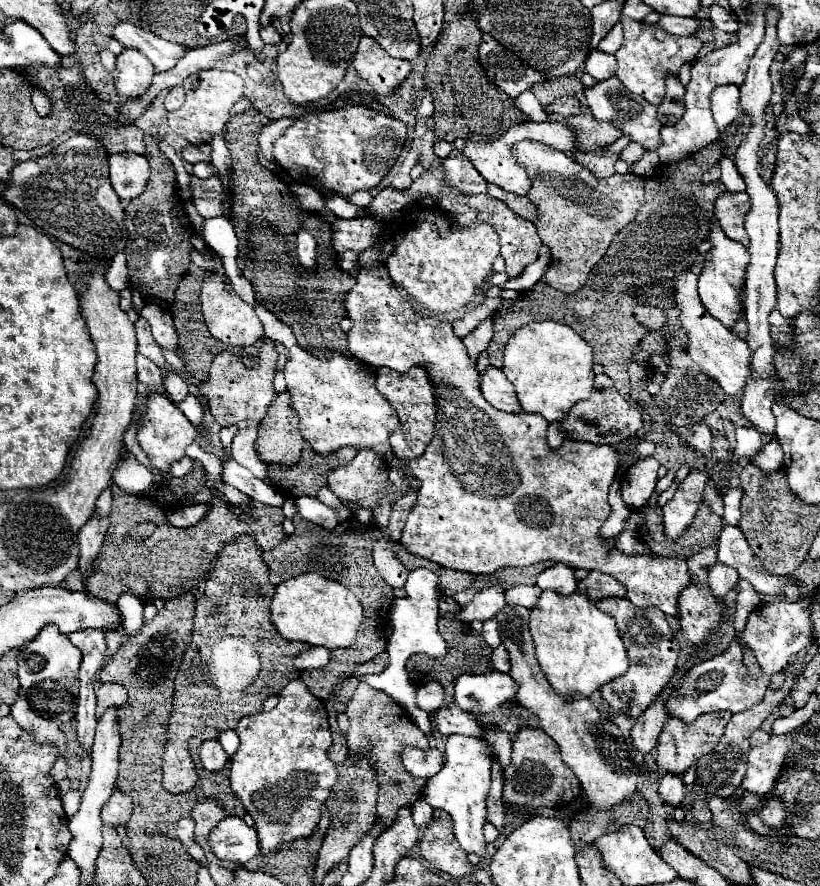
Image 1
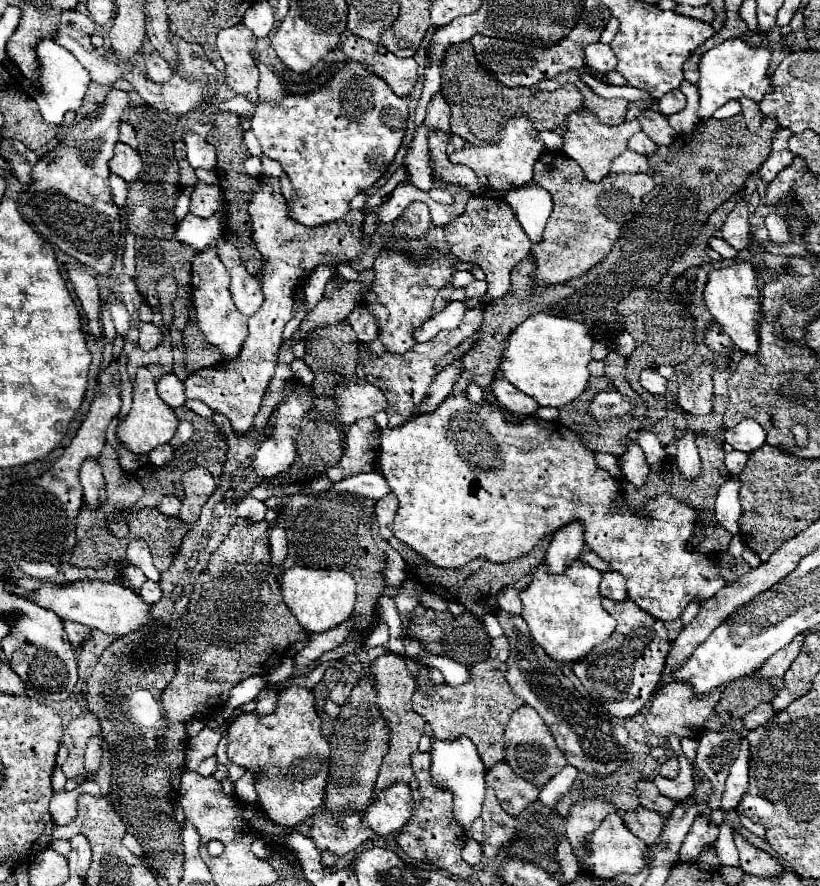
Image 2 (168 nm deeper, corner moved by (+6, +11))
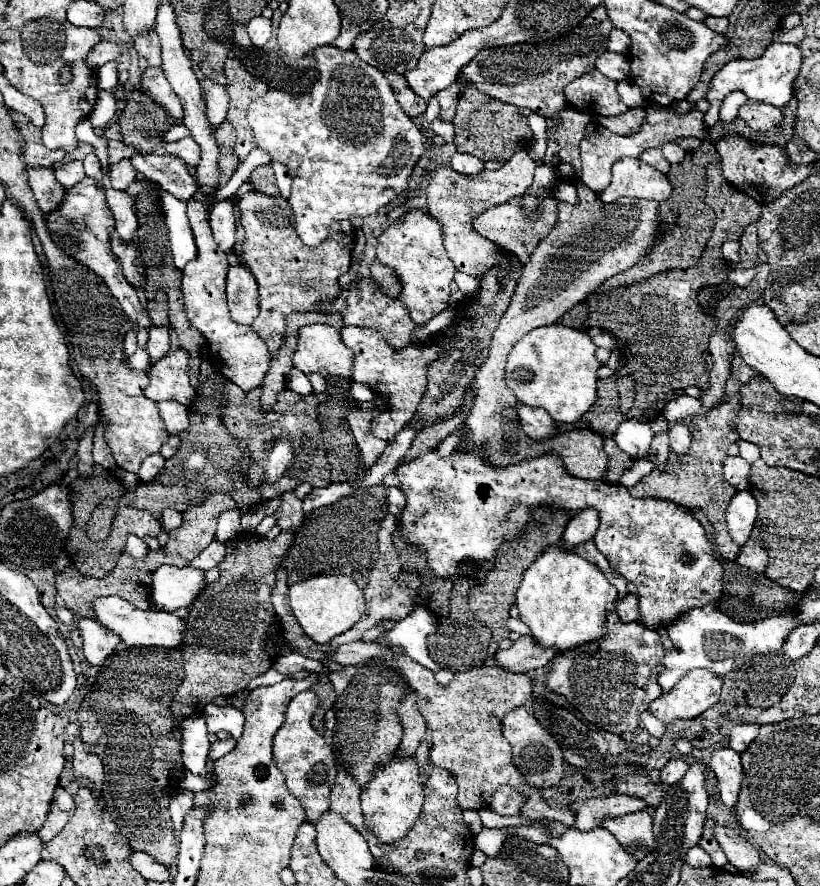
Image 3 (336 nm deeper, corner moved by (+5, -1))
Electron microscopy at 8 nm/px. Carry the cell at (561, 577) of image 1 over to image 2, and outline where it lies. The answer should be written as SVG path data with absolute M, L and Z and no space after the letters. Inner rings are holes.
M573 520L569 524L565 524L563 528L559 528L553 534L551 546L547 550L547 566L553 574L563 572L583 550L585 538L583 538L583 524L581 520Z

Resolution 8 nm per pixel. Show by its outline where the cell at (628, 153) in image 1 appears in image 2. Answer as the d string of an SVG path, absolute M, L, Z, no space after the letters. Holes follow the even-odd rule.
M637 132L635 136L631 136L627 146L629 146L631 150L639 152L639 154L645 154L645 156L649 156L649 154L657 152L657 144L655 144L655 142L645 134L645 132Z

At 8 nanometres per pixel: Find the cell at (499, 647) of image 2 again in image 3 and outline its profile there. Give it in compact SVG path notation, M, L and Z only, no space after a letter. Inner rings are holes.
M520 636L508 650L498 650L494 654L494 666L510 672L530 672L546 666L554 658L554 652L538 648L530 636Z

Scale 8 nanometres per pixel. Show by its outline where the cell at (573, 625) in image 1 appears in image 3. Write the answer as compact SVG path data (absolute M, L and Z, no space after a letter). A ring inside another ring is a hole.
M550 546L526 572L516 592L520 620L528 624L534 642L562 654L574 646L582 646L606 636L608 606L614 608L618 598L616 588L604 574L576 552Z

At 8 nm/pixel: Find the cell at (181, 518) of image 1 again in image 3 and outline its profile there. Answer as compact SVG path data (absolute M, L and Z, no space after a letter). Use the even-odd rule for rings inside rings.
M164 510L160 522L162 522L164 530L170 532L170 530L174 530L174 528L180 528L180 524L182 524L182 514L176 512L176 510Z

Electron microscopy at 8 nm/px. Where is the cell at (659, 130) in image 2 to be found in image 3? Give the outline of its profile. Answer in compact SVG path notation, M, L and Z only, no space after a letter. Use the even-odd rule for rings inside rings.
M666 142L660 150L662 150L662 154L666 156L666 160L672 162L672 164L674 164L674 162L682 162L682 158L684 158L684 154L686 154L682 148L678 148L676 142Z

